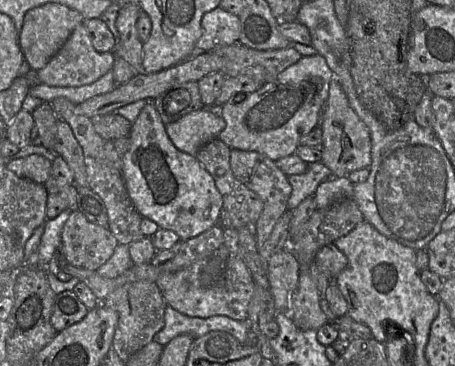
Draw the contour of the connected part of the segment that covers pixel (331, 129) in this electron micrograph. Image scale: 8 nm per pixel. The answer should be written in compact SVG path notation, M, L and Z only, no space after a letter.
M335 78L330 83L329 96L322 113L321 131L321 161L334 176L348 177L355 170L370 167L372 160L369 128L351 108L346 93Z

